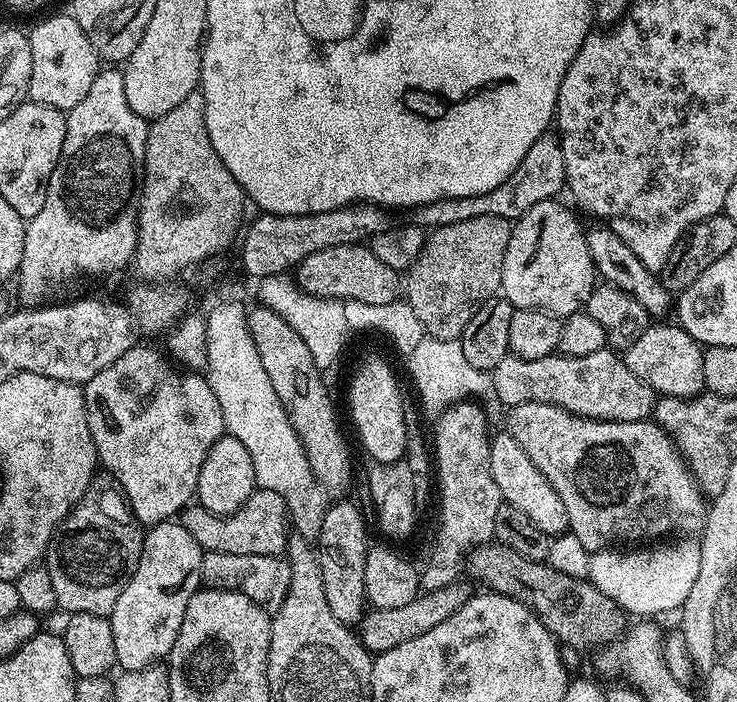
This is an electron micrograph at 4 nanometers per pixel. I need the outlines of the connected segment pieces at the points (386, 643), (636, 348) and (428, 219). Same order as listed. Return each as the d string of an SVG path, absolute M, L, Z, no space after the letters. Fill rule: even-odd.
M457 578L452 584L441 588L421 591L419 596L406 602L406 606L372 608L358 625L359 638L365 648L373 654L394 650L394 646L399 646L402 642L410 642L410 638L418 638L426 634L426 630L434 630L438 622L446 622L446 618L450 618L454 610L462 610L462 606L466 606L466 602L473 594L473 585L467 579Z
M668 322L653 323L622 354L622 359L630 370L642 382L651 386L653 392L660 396L679 396L681 398L695 398L705 391L704 386L704 348L679 323L664 324Z
M549 130L543 132L538 138L538 142L534 142L534 146L530 146L526 158L522 158L522 162L518 162L518 170L514 170L514 174L510 174L510 178L506 178L506 182L502 182L502 186L494 186L494 190L477 196L442 198L434 202L417 204L415 208L411 209L410 220L411 223L425 230L454 226L454 222L466 222L466 218L482 218L483 216L497 216L515 222L530 210L534 210L534 206L538 206L538 202L557 199L561 195L559 192L563 193L566 188L565 174L566 166L559 135L555 131Z

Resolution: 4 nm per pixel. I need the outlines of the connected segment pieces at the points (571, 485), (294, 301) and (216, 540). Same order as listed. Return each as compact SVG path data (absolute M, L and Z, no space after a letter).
M522 402L507 409L506 431L526 450L530 462L542 470L546 482L554 486L566 506L571 535L582 542L589 554L615 545L615 540L636 540L640 535L664 536L677 528L680 534L696 534L703 529L706 500L688 471L671 437L651 419L634 422L589 420L574 416L554 405Z
M291 275L265 276L259 281L260 300L263 307L269 308L284 318L286 322L310 346L310 354L314 358L314 366L327 370L336 359L344 352L344 343L348 340L350 329L346 322L346 310L339 299L329 296L316 296L314 293L305 292Z
M257 487L250 498L231 516L219 516L206 510L199 502L184 509L182 523L205 552L218 554L258 554L259 556L285 555L290 532L288 507L274 490Z

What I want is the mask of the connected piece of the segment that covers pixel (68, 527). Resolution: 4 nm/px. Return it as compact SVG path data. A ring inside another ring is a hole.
M107 474L97 475L83 498L62 518L48 544L46 567L54 582L57 609L111 617L118 594L138 570L144 533L116 481Z

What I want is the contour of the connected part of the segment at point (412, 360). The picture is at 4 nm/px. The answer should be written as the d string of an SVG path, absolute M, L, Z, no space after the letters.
M426 334L421 342L414 346L414 350L407 353L406 360L408 360L408 372L421 400L426 404L451 406L469 398L482 400L482 397L491 393L491 375L480 372L470 365L457 340L434 339L433 336Z

